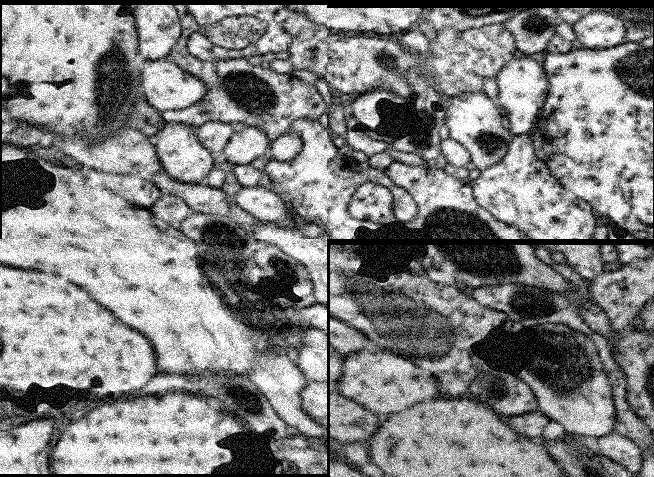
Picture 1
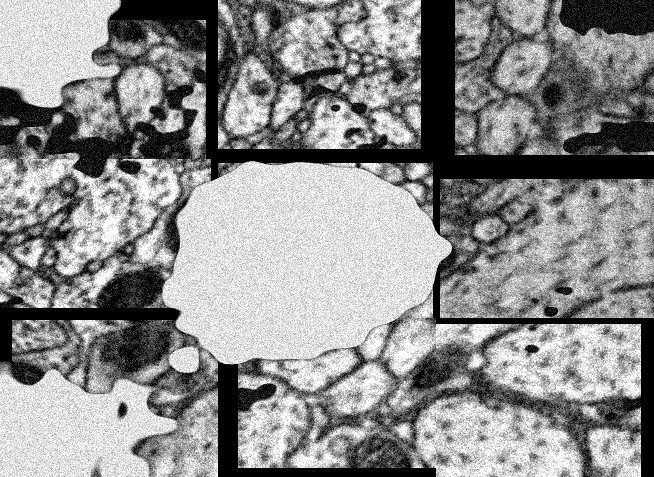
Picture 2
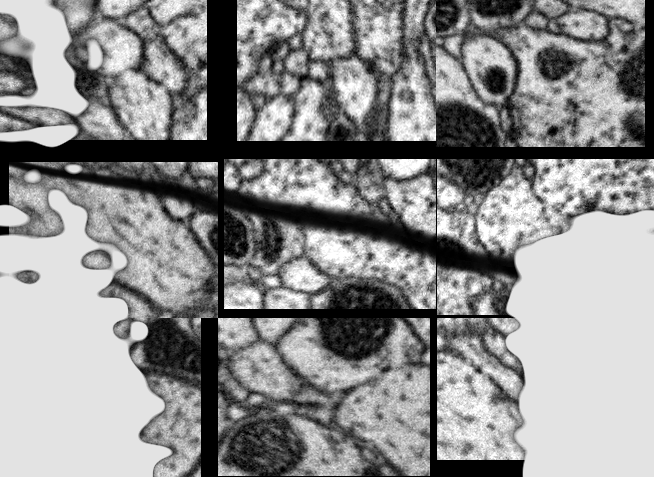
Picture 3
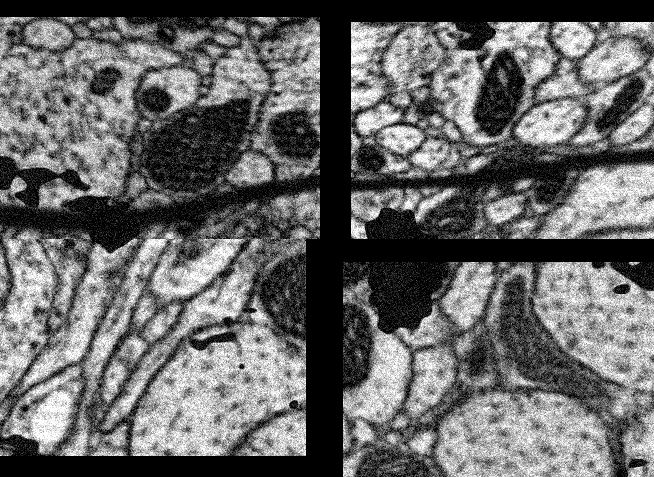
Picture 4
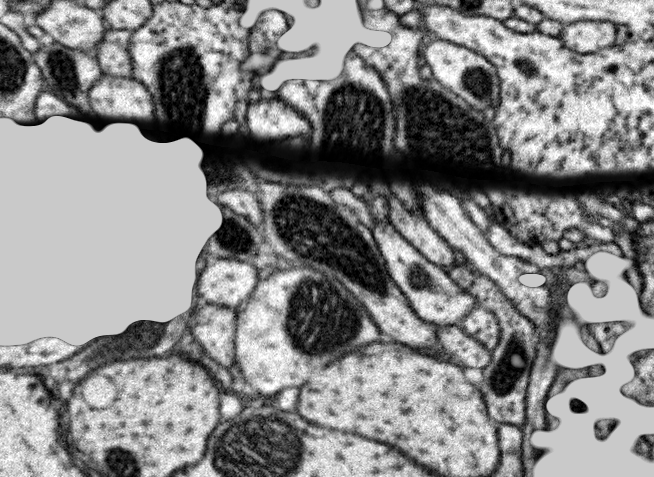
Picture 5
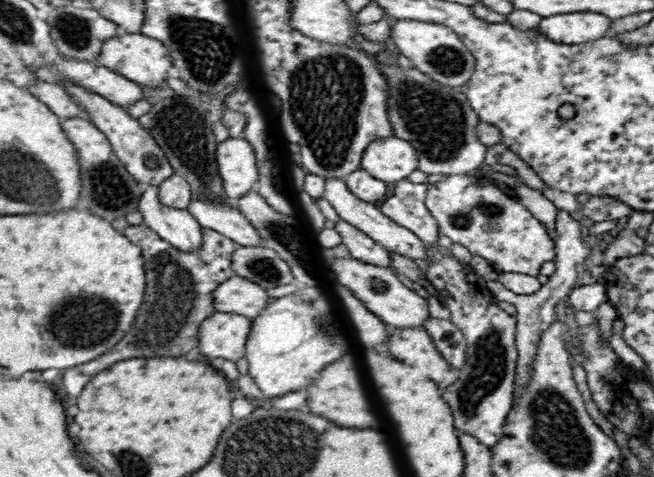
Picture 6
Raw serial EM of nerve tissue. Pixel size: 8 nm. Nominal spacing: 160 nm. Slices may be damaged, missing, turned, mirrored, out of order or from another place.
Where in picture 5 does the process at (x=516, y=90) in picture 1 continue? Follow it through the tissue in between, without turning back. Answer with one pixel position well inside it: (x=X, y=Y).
(x=473, y=77)

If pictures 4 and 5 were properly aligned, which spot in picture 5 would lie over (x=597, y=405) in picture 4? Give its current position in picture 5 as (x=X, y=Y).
(x=80, y=382)

